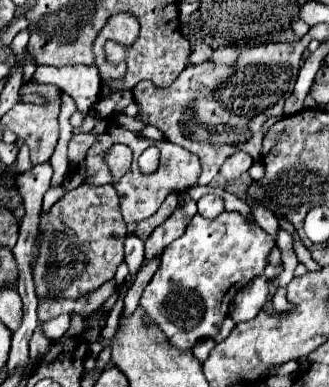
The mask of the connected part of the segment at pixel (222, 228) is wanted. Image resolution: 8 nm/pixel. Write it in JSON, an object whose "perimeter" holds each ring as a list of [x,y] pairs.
{"perimeter":[[[224,211],[214,219],[196,213],[184,235],[164,249],[140,307],[172,347],[190,351],[200,339],[218,335],[232,299],[248,281],[264,273],[272,249],[276,249],[274,237],[238,211]]]}

